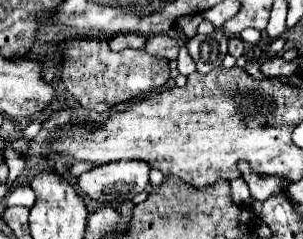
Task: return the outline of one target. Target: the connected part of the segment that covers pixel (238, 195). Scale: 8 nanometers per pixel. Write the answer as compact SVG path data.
M236 178L230 182L230 194L232 194L232 202L236 202L236 206L244 206L250 198L250 190L248 184L242 178Z

